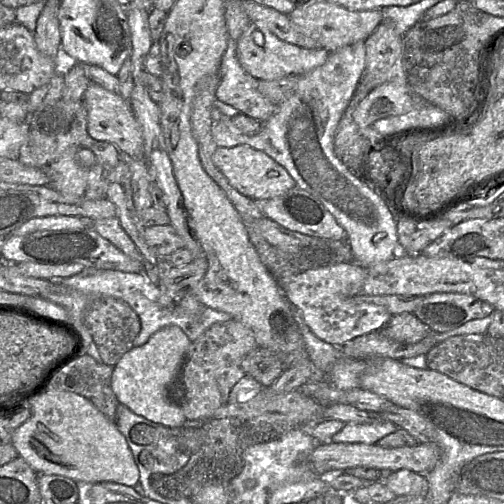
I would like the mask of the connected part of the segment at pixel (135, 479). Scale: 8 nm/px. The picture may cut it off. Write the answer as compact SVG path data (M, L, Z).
M47 391L30 401L31 417L19 426L12 443L38 474L55 474L76 483L139 484L139 470L116 422L109 420L88 399L67 391Z

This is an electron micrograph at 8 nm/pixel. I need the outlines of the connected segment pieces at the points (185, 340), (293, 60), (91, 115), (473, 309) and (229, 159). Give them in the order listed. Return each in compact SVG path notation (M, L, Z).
M168 326L159 330L142 346L134 345L131 350L113 366L111 387L119 404L127 407L148 421L167 428L183 427L187 420L205 421L213 418L215 410L210 415L197 419L188 419L182 409L167 397L167 387L179 375L190 350L190 345L190 339L177 326Z
M252 23L237 39L237 57L241 66L258 80L274 80L285 76L300 76L323 65L330 52L324 48L303 48L281 40L265 27Z
M95 83L88 85L83 96L87 107L89 135L95 140L115 145L131 159L146 159L142 130L131 104L124 100L119 93L113 93Z
M463 293L425 295L413 311L431 331L446 332L462 324L489 316L495 308L476 297Z
M247 144L218 148L213 154L213 163L236 191L254 201L280 196L296 186L284 167L265 152Z

